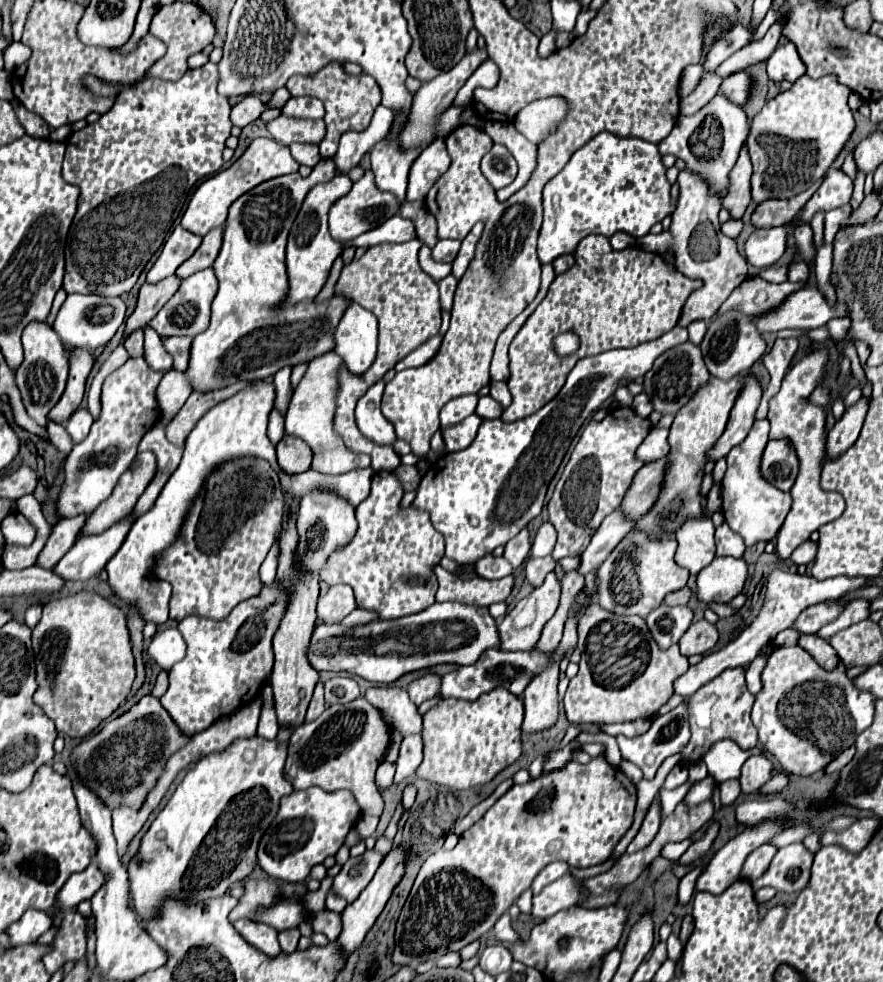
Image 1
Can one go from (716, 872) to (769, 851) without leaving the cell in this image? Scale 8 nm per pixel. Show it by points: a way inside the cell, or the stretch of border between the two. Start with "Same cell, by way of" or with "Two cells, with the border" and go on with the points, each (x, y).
Two cells, with the border (741, 879), (740, 874), (744, 862), (746, 861), (746, 858), (754, 850), (756, 850), (756, 848), (762, 847), (764, 844), (768, 843)

